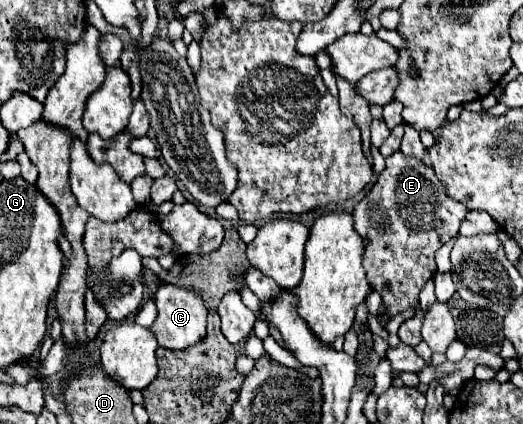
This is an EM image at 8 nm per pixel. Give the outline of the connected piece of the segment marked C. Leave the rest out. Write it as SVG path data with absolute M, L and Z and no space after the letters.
M162 283L154 295L156 307L158 307L158 317L152 325L152 331L158 339L160 347L166 349L186 349L206 335L206 317L208 309L202 301L202 295L198 289L184 289L172 283Z

